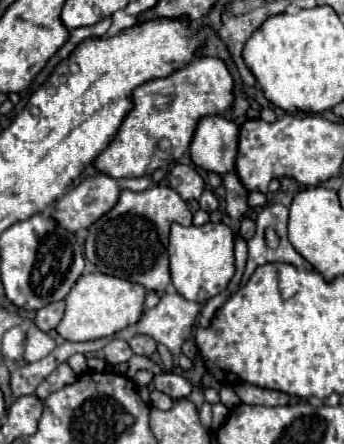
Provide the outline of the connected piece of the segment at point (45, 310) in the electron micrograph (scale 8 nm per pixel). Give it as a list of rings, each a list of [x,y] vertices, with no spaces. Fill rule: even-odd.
[[[54,301],[54,303],[38,309],[36,311],[36,325],[40,329],[44,329],[44,331],[54,329],[60,323],[60,319],[62,319],[64,309],[66,309],[66,303],[64,301]]]

